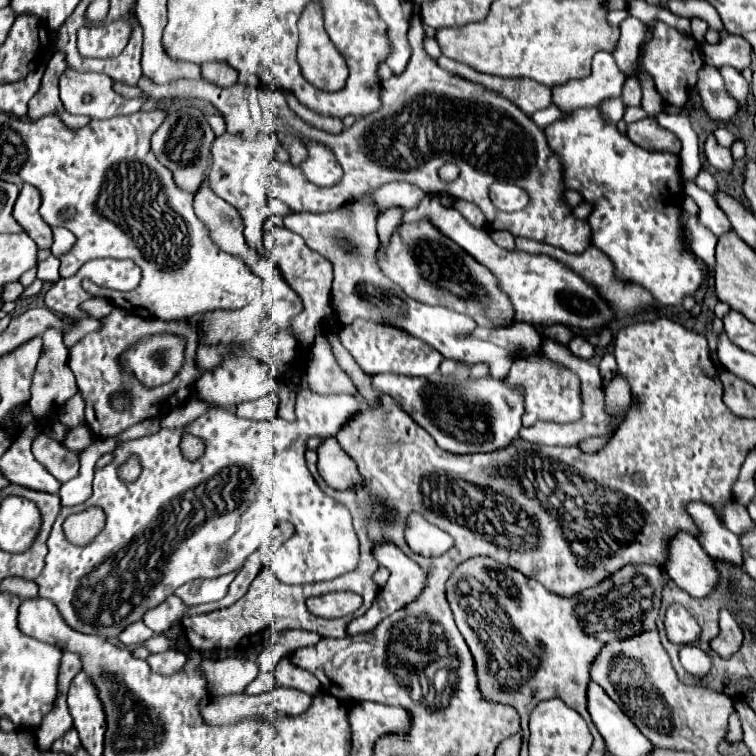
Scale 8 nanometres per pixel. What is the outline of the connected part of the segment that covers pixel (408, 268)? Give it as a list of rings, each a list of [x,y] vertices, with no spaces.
[[[427,222],[407,224],[407,228],[399,226],[391,236],[389,248],[385,252],[377,252],[377,260],[381,270],[413,300],[433,306],[447,306],[471,316],[485,328],[499,328],[513,322],[511,302],[503,296],[503,292],[499,292],[495,276]]]

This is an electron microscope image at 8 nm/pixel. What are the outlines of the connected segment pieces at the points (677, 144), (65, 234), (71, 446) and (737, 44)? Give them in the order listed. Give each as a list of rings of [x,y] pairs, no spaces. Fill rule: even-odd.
[[[645,118],[627,126],[627,136],[633,144],[655,152],[675,152],[681,150],[681,140],[671,130],[657,124],[655,118]]]
[[[51,226],[53,230],[53,246],[51,246],[51,252],[55,256],[63,256],[65,252],[71,250],[71,244],[75,242],[75,236],[67,230],[67,228],[61,228],[61,226]]]
[[[77,426],[77,428],[73,428],[73,430],[67,432],[67,436],[65,436],[65,440],[63,440],[63,446],[65,446],[67,450],[77,452],[77,450],[87,448],[91,442],[93,442],[91,430],[89,430],[87,426]]]
[[[727,34],[721,38],[719,44],[703,46],[703,60],[719,68],[733,66],[741,72],[751,66],[751,44],[747,44],[747,40],[743,40],[741,36]]]

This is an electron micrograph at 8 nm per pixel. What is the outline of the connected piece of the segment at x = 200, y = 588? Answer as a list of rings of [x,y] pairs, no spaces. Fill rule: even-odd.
[[[237,572],[225,574],[215,580],[193,580],[191,584],[183,584],[181,588],[175,590],[175,596],[181,598],[185,606],[195,606],[203,602],[215,602],[221,600],[227,594],[227,586],[235,578]]]

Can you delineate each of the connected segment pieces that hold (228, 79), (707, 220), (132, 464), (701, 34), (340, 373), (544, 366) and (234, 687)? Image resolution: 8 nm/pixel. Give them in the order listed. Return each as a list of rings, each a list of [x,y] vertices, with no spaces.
[[[205,62],[201,66],[201,74],[207,80],[211,80],[215,84],[223,84],[223,86],[231,86],[231,84],[237,82],[235,70],[229,64],[225,64],[225,62]]]
[[[693,180],[685,182],[685,194],[697,202],[701,224],[707,226],[715,236],[727,234],[733,228],[729,218],[725,216],[725,212],[715,204],[715,198],[709,192],[705,192],[703,188],[699,188]]]
[[[132,455],[126,462],[123,462],[118,468],[119,477],[125,482],[135,481],[142,471],[139,459]]]
[[[693,18],[691,20],[691,30],[693,30],[693,38],[699,40],[699,44],[705,44],[705,32],[709,30],[709,24],[701,18]]]
[[[321,336],[317,344],[313,344],[307,360],[307,383],[313,392],[329,396],[329,394],[349,394],[359,396],[357,386],[347,376],[347,372],[339,366],[331,346]]]
[[[533,354],[527,358],[515,358],[507,378],[519,380],[525,388],[525,412],[522,416],[524,427],[532,426],[540,420],[569,423],[582,417],[581,380],[573,370],[555,364],[541,354]]]
[[[203,659],[201,671],[207,680],[207,690],[211,696],[243,694],[247,684],[251,684],[259,668],[251,660]]]

